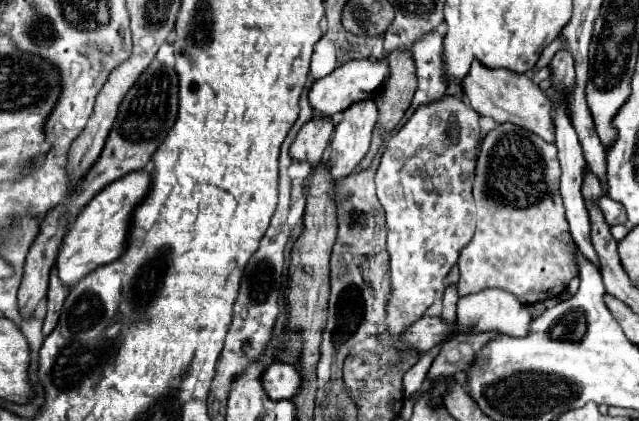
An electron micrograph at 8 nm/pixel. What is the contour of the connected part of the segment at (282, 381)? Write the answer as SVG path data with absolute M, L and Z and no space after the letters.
M275 361L261 377L263 387L267 391L267 395L273 401L279 399L293 399L293 395L297 395L299 387L301 387L301 373L297 367L283 363L283 361Z

